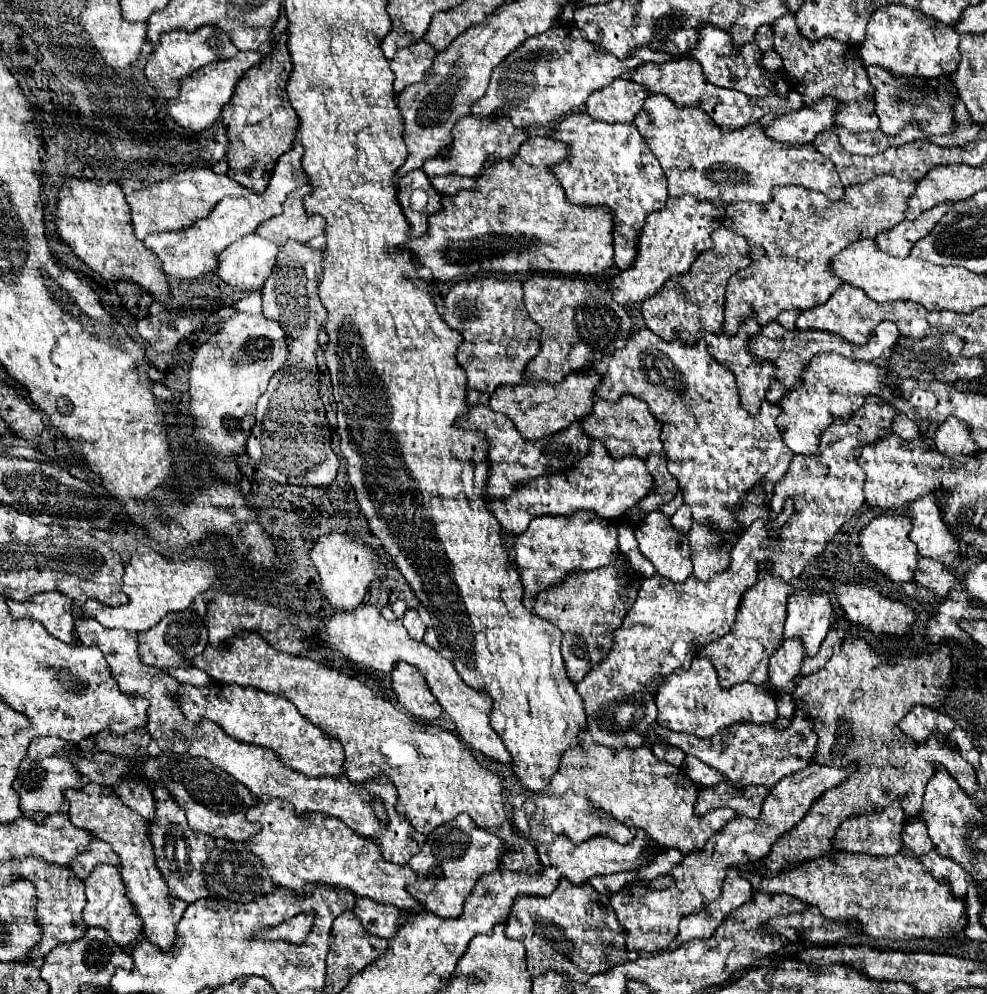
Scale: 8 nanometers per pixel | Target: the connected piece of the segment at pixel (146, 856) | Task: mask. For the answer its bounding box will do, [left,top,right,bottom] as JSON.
[65,783,189,951]

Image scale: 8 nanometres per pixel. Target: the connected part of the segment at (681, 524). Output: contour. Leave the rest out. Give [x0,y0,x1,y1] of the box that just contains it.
[671,505,693,533]

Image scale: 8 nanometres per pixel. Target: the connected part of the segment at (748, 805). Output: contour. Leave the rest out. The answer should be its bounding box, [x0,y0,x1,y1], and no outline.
[695,783,771,819]

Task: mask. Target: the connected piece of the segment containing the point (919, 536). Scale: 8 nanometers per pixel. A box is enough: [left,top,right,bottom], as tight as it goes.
[909,495,959,567]

